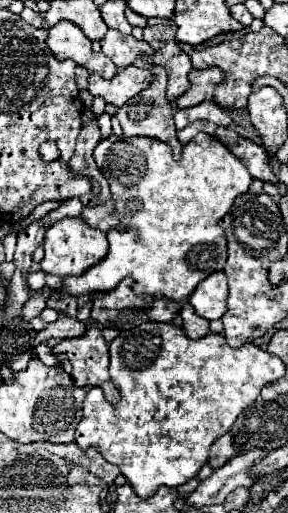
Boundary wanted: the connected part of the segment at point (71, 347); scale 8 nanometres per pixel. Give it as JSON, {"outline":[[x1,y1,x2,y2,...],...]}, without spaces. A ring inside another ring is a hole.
{"outline":[[89,324,81,338,65,338,53,346,53,352,63,352,73,364,71,378,77,386,99,386,111,404,121,400,117,386,109,376,109,350,101,330]]}

